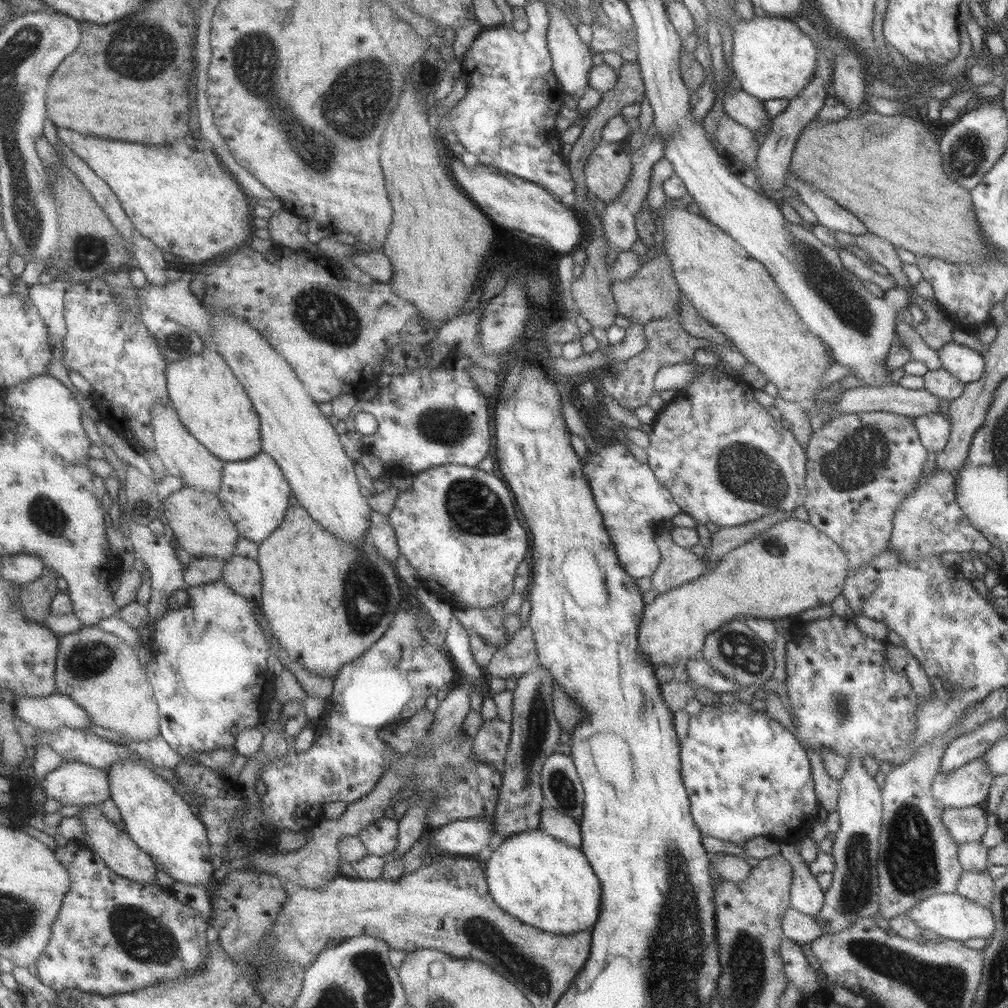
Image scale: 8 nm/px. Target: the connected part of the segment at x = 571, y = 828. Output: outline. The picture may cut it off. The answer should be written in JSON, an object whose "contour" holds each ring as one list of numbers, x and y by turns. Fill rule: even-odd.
{"contour":[[545,802,542,807,540,816,538,829,551,834,558,840,563,840,570,846,581,848,583,839,581,828,576,824,574,817,552,808,548,802]]}

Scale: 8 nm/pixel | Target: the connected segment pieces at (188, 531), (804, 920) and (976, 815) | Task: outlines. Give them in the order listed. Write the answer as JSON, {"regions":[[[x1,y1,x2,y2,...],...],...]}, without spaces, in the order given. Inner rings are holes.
{"regions":[[[182,487,163,499,163,505,168,526,174,531,174,539,192,558,215,556,228,560,235,554,239,535,219,495]],[[792,907,788,908,786,914,782,916,781,927,785,939,790,939,801,946,810,944,812,940,818,940,820,936,824,935,815,916,802,914]],[[978,805,944,807,941,819,958,844,981,842,987,831,987,812]]]}

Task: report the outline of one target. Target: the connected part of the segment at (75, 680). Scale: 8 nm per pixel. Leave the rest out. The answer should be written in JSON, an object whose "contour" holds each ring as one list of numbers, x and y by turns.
{"contour":[[100,626,80,627,76,632,66,633,65,635,60,636,55,664,55,683,57,691,60,694,69,696,74,702,76,702,76,704,78,704,78,706,81,706,83,710,87,712,87,715,89,718,91,718,91,722,93,722,94,725,102,726,102,728,107,728,111,731,115,730,118,732,118,734,120,734,120,736,125,736,125,738,129,738,130,741,134,742,146,742,154,739,159,735,160,713,152,685,149,683,146,672,138,660,136,651,130,647,123,639,112,633,104,631]]}

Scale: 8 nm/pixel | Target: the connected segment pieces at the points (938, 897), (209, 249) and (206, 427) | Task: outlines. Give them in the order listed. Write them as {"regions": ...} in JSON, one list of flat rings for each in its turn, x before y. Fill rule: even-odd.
{"regions":[[[956,892,953,894,934,894,920,900,906,914,921,929,932,931,944,939,962,942,972,938,990,939,995,932,996,919,992,915,992,910,986,909,958,895]],[[57,127,57,138,84,160,118,197,133,228,164,251,195,265,210,262,224,252,244,246,252,236,254,226,251,218,256,214,250,209,255,206,254,201,247,198,236,177,222,164,201,132,200,135,200,139,187,135,184,142,178,142,178,146,142,146,134,142,84,136,80,132]],[[206,347,198,354,168,362,166,369,170,405,176,410,180,423,203,444,210,453,223,462,248,461,262,452,261,421,243,384,236,378,224,357,213,348]]]}

